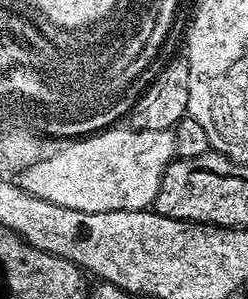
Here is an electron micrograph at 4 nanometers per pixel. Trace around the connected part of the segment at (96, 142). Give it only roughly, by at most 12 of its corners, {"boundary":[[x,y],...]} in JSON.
{"boundary":[[172,131],[73,138],[20,188],[82,213],[142,211],[173,159]]}

